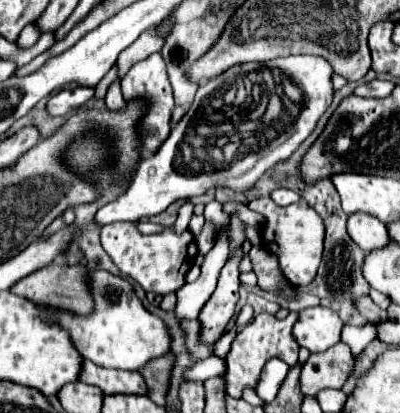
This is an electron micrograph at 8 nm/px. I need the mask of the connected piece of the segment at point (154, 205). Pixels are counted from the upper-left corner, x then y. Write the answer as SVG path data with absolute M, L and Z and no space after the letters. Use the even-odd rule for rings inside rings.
M295 55L285 59L271 59L269 63L243 63L235 65L223 75L207 81L197 89L195 101L191 109L185 113L185 117L175 125L167 141L151 155L147 161L143 159L139 163L137 175L131 181L125 195L119 195L115 201L103 205L95 213L95 223L99 227L117 223L117 221L139 221L141 217L153 217L163 213L171 203L179 199L189 199L193 195L203 195L209 187L225 185L235 191L251 189L253 183L271 167L277 163L289 159L297 147L315 131L321 115L329 109L333 101L333 81L331 81L333 69L323 57L311 57L311 55ZM207 147L219 147L225 155L225 165L211 165L207 159L205 149ZM201 161L201 173L195 169L193 163Z

